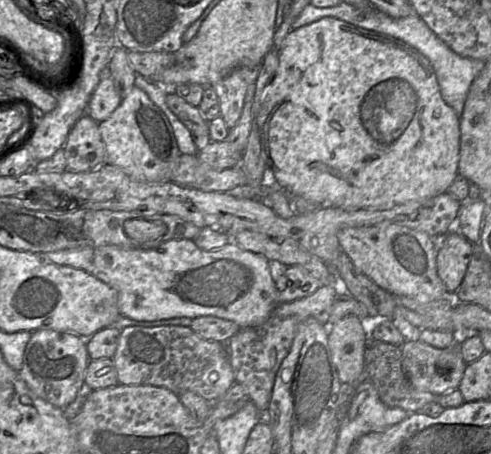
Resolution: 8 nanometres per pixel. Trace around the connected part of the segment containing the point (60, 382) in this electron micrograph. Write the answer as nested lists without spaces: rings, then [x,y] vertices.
[[[39,329],[31,334],[19,374],[38,397],[64,409],[76,399],[84,386],[85,373],[90,360],[83,337],[71,332]]]

